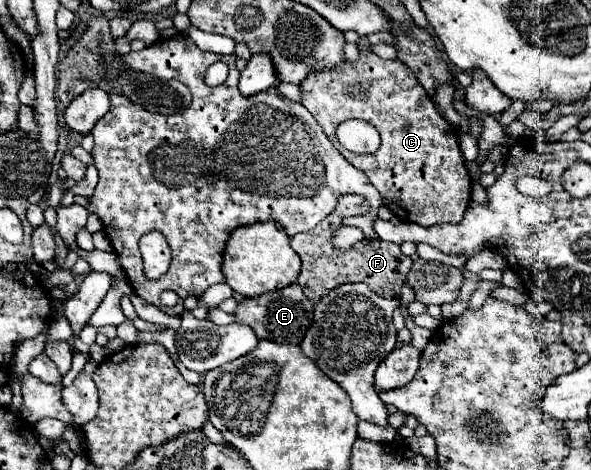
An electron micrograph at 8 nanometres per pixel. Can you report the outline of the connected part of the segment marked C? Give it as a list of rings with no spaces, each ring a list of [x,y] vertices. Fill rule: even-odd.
[[[362,51],[360,59],[356,63],[344,61],[338,67],[322,73],[310,73],[306,77],[306,83],[300,85],[302,89],[302,105],[314,115],[314,119],[322,125],[332,145],[358,169],[366,173],[370,183],[378,189],[378,193],[384,199],[384,205],[394,211],[396,217],[408,223],[418,225],[434,225],[434,223],[458,223],[462,221],[462,215],[470,203],[470,189],[472,179],[466,169],[466,163],[462,161],[462,151],[458,147],[458,137],[452,125],[436,111],[434,101],[430,95],[422,89],[414,73],[402,63],[402,61],[386,61],[378,57],[372,51]],[[346,119],[362,119],[372,121],[372,125],[378,129],[382,143],[376,153],[372,155],[358,155],[348,153],[336,139],[336,127]]]

